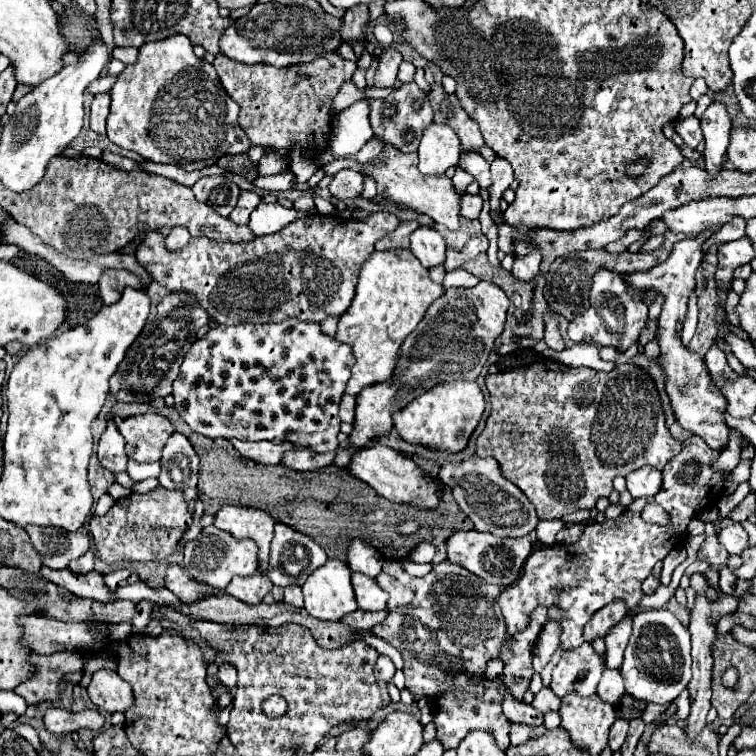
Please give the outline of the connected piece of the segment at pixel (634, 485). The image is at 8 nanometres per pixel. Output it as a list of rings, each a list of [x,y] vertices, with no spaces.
[[[642,466],[626,476],[626,488],[634,498],[646,498],[658,494],[662,484],[662,472],[654,470],[652,466]]]

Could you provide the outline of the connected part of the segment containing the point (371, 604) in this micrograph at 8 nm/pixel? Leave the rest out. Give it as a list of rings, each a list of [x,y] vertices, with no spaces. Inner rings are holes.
[[[354,572],[352,574],[352,586],[354,586],[354,594],[356,594],[356,602],[362,610],[382,610],[386,608],[386,600],[388,594],[376,584],[376,580]]]

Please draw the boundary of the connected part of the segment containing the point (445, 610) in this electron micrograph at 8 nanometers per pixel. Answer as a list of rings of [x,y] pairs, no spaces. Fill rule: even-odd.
[[[440,562],[424,578],[412,578],[412,590],[416,590],[412,604],[390,612],[382,624],[374,626],[374,634],[402,654],[406,688],[414,694],[414,700],[430,698],[434,702],[436,740],[446,750],[456,750],[472,730],[484,730],[494,736],[498,748],[506,750],[510,724],[502,712],[500,686],[522,700],[534,674],[532,648],[548,612],[534,610],[530,626],[504,644],[506,626],[496,604],[498,586],[482,582],[482,578],[452,562]],[[494,658],[500,658],[506,666],[498,678],[488,680],[486,664]]]

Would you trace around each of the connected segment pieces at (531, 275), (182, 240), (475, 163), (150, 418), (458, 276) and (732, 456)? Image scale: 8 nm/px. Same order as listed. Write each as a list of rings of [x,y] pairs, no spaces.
[[[530,246],[530,254],[526,258],[514,260],[514,268],[512,268],[514,278],[522,280],[522,282],[534,280],[538,270],[540,270],[540,260],[542,260],[542,256],[538,254],[538,250],[534,250],[534,246]]]
[[[176,226],[176,228],[172,228],[172,232],[166,236],[166,248],[168,250],[180,250],[180,248],[184,248],[186,244],[188,244],[188,240],[190,240],[190,234],[186,234],[186,228],[182,228],[182,226]]]
[[[462,152],[456,166],[472,174],[482,188],[490,186],[490,162],[486,162],[478,152]]]
[[[162,414],[130,416],[118,426],[126,438],[126,454],[136,462],[158,462],[174,426]]]
[[[462,268],[454,270],[452,276],[454,276],[454,280],[444,280],[442,282],[444,290],[450,290],[450,288],[472,288],[472,286],[476,286],[480,282],[476,276],[472,276],[470,272],[466,272]]]
[[[731,429],[730,432],[730,446],[726,452],[722,452],[714,462],[712,462],[712,470],[720,472],[720,474],[730,474],[738,462],[740,462],[740,444],[738,444],[738,438],[740,438],[740,432]]]

